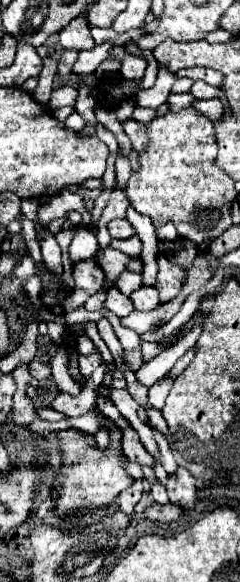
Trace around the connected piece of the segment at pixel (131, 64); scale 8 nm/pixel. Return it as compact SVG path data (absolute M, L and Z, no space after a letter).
M115 47L111 57L119 55L121 57L121 73L123 73L123 79L127 81L139 81L147 69L147 59L141 57L141 55L127 55L123 47Z

